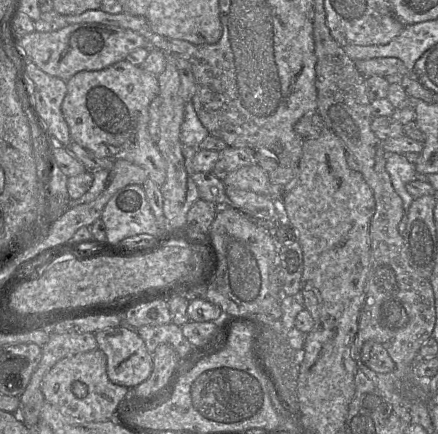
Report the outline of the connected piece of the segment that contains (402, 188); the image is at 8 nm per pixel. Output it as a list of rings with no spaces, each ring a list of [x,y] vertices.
[[[386,153],[386,170],[396,193],[403,201],[404,212],[408,215],[414,198],[406,190],[406,185],[416,180],[415,164],[410,163],[403,155]]]

